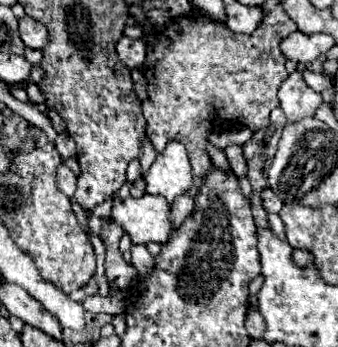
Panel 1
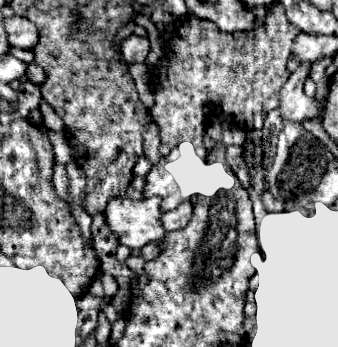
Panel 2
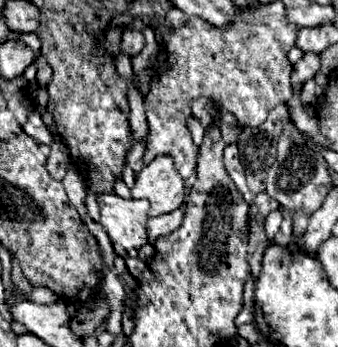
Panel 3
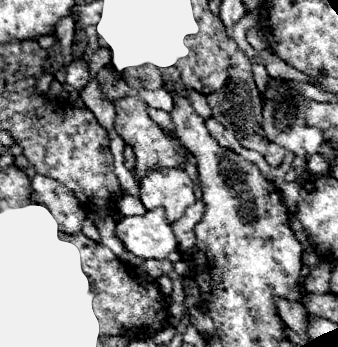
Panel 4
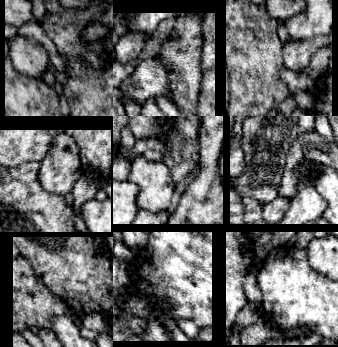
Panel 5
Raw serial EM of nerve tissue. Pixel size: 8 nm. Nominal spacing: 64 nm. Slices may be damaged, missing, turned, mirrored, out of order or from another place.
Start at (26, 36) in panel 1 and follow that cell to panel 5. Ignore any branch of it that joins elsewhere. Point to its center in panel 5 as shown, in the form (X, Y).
(10, 8)

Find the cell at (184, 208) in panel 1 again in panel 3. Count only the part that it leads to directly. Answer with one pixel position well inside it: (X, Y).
(169, 224)

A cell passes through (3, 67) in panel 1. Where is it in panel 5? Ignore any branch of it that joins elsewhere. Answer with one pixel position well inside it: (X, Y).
(28, 56)

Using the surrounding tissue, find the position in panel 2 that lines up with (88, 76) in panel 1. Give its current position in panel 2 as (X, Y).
(90, 77)

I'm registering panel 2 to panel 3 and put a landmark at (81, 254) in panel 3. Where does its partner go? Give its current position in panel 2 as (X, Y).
(80, 258)

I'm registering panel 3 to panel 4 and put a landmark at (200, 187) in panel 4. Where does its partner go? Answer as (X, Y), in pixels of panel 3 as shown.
(184, 205)

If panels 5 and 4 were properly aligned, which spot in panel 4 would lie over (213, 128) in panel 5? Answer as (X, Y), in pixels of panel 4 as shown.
(185, 117)

